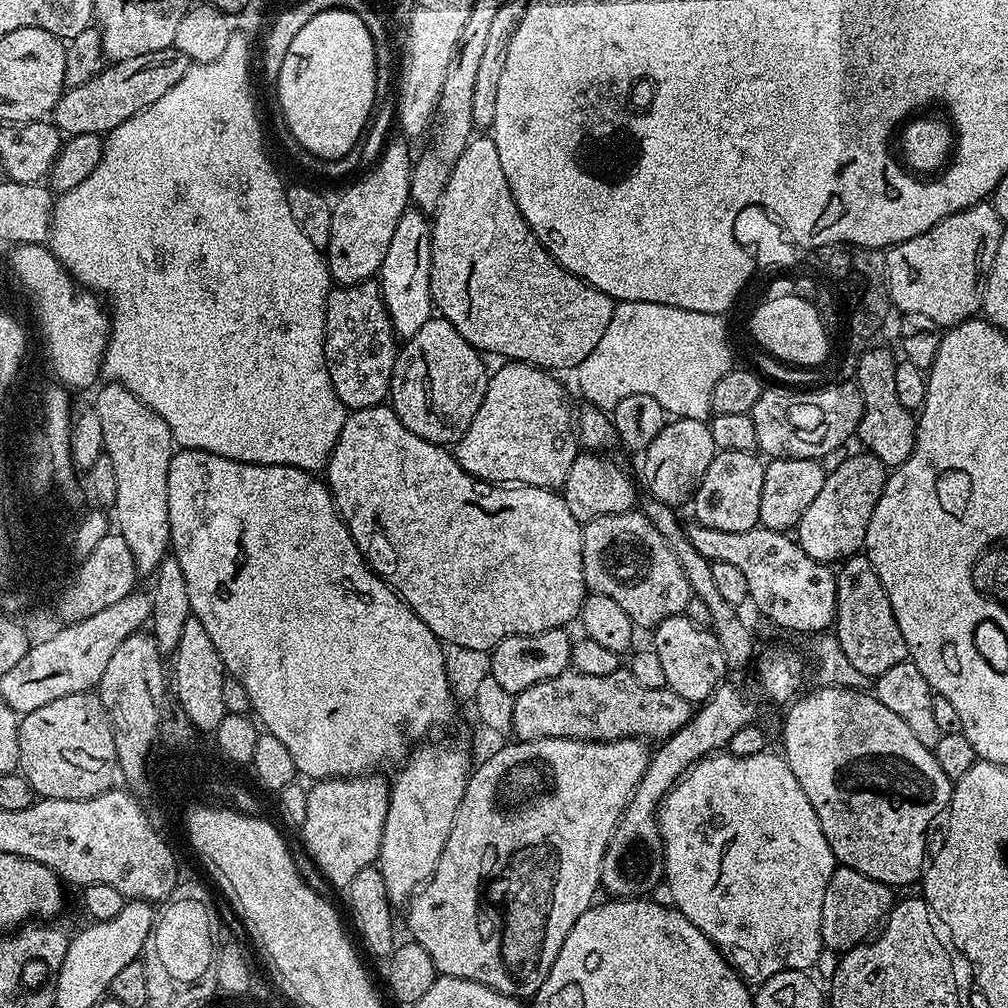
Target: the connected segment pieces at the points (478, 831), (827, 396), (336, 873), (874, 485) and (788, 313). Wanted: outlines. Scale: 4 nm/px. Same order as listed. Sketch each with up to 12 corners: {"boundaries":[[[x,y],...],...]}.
{"boundaries":[[[631,740],[511,743],[408,901],[439,975],[531,998],[601,891]],[[852,382],[765,387],[751,410],[765,457],[815,460],[857,435]],[[380,774],[308,788],[304,844],[347,889],[377,863],[389,791]],[[867,450],[825,475],[794,539],[829,566],[863,549],[890,475]],[[772,296],[748,328],[784,364],[820,366],[829,335],[810,301]]]}

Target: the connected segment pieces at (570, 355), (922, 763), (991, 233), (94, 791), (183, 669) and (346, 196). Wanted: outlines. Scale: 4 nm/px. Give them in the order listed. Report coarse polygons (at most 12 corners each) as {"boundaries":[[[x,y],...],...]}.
{"boundaries":[[[491,135],[431,222],[435,311],[481,354],[574,370],[616,304],[548,253]],[[820,686],[782,755],[843,867],[917,883],[952,801],[871,691]],[[991,203],[885,258],[891,307],[944,330],[981,311],[1005,230]],[[95,691],[23,713],[37,797],[85,800],[118,776]],[[190,618],[178,638],[174,695],[201,733],[226,714],[226,673],[210,634]],[[384,145],[332,204],[339,285],[379,273],[409,211],[414,152]]]}

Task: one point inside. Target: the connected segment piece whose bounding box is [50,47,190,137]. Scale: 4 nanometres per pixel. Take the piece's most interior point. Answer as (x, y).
(123, 88)

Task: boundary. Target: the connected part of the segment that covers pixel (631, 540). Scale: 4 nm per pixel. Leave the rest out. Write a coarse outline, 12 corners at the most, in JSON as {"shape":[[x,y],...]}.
{"shape":[[643,511],[583,525],[587,591],[637,629],[683,613],[690,582]]}

